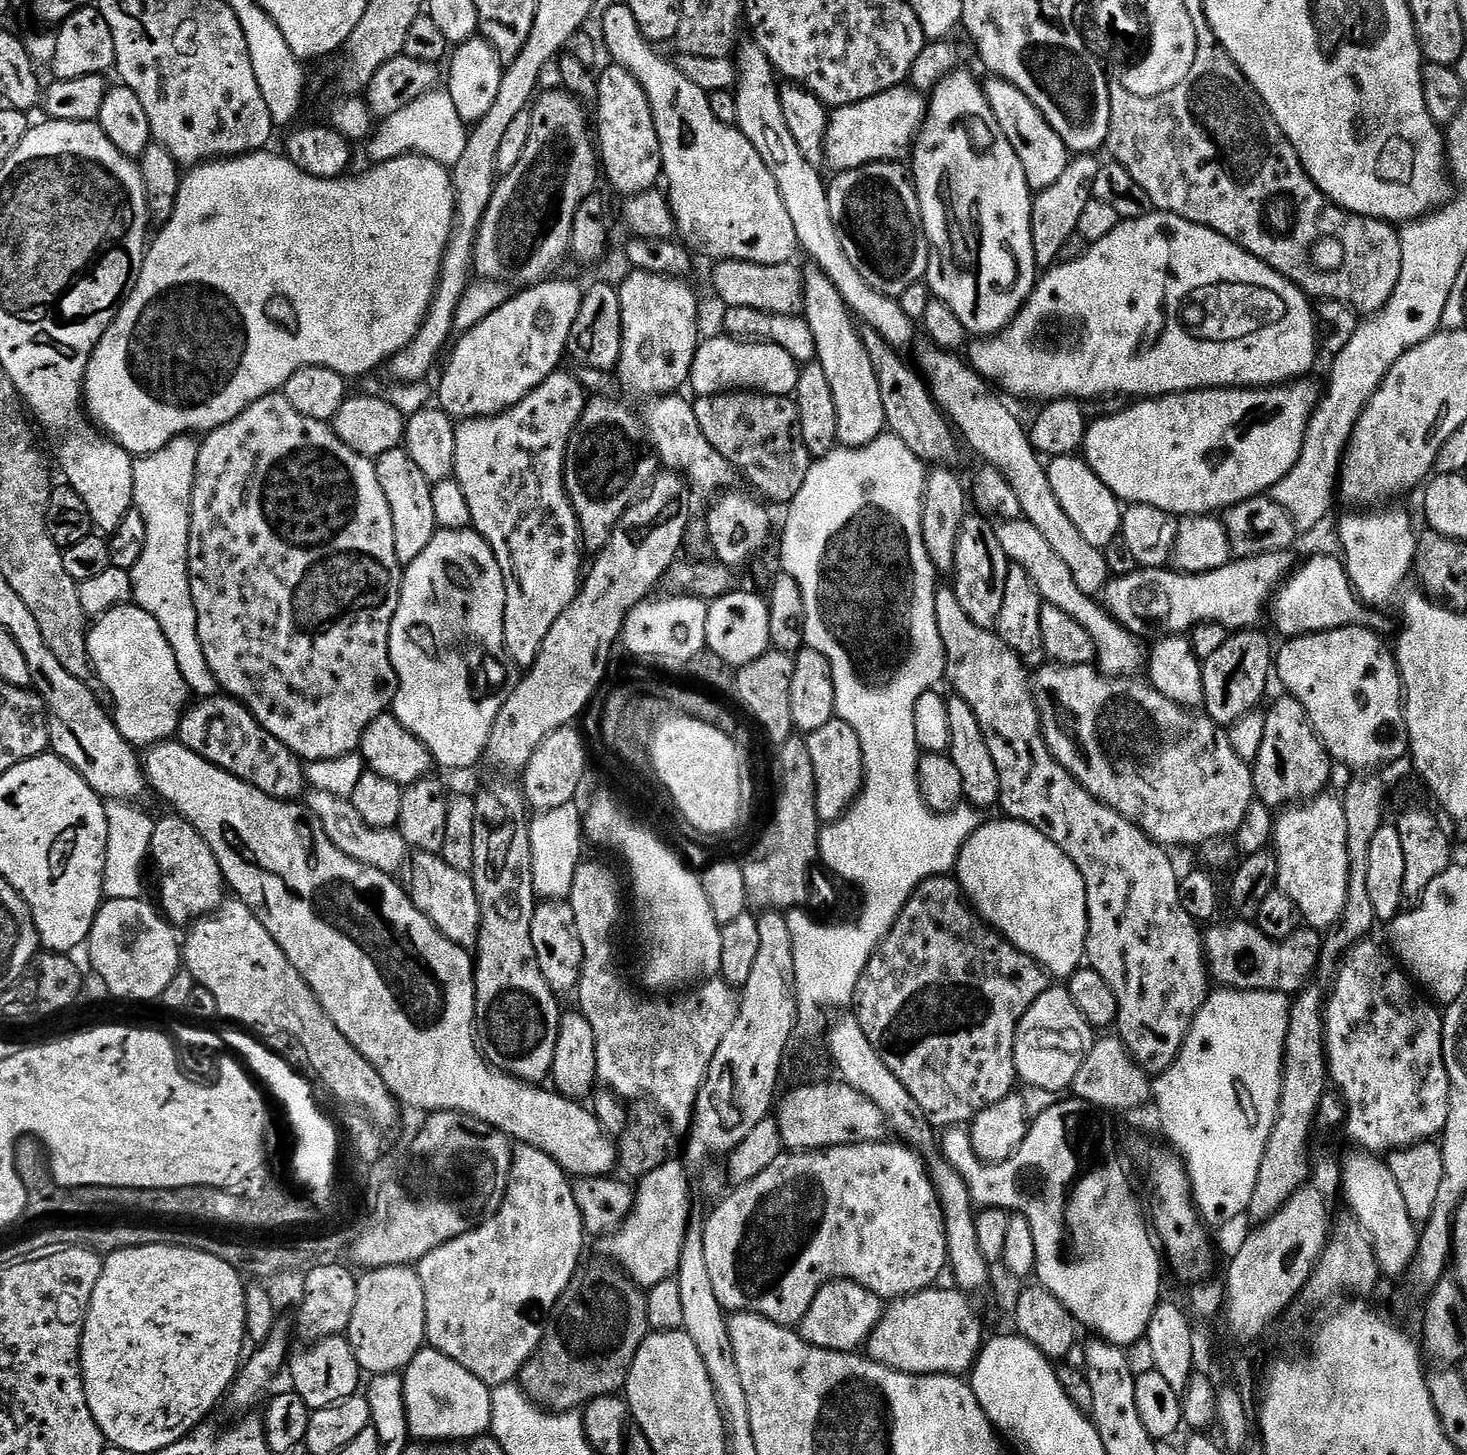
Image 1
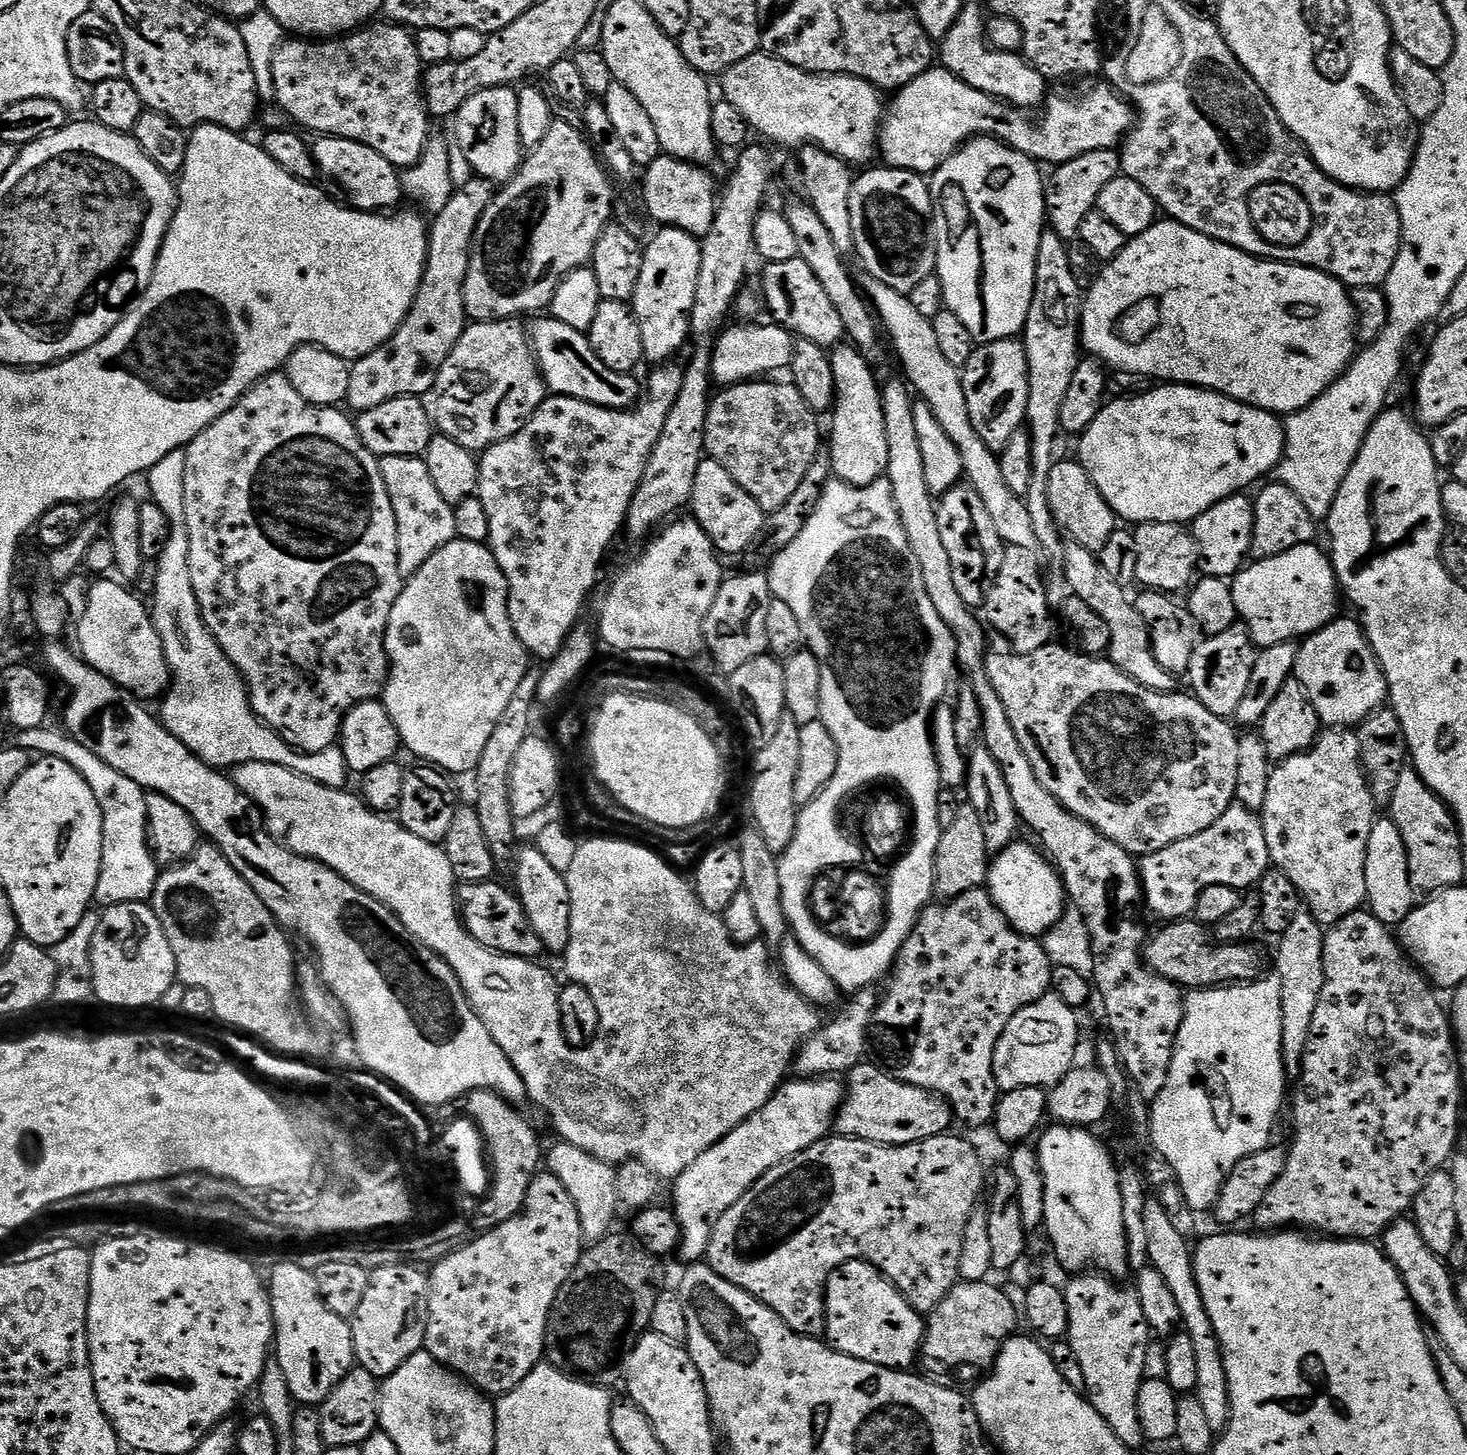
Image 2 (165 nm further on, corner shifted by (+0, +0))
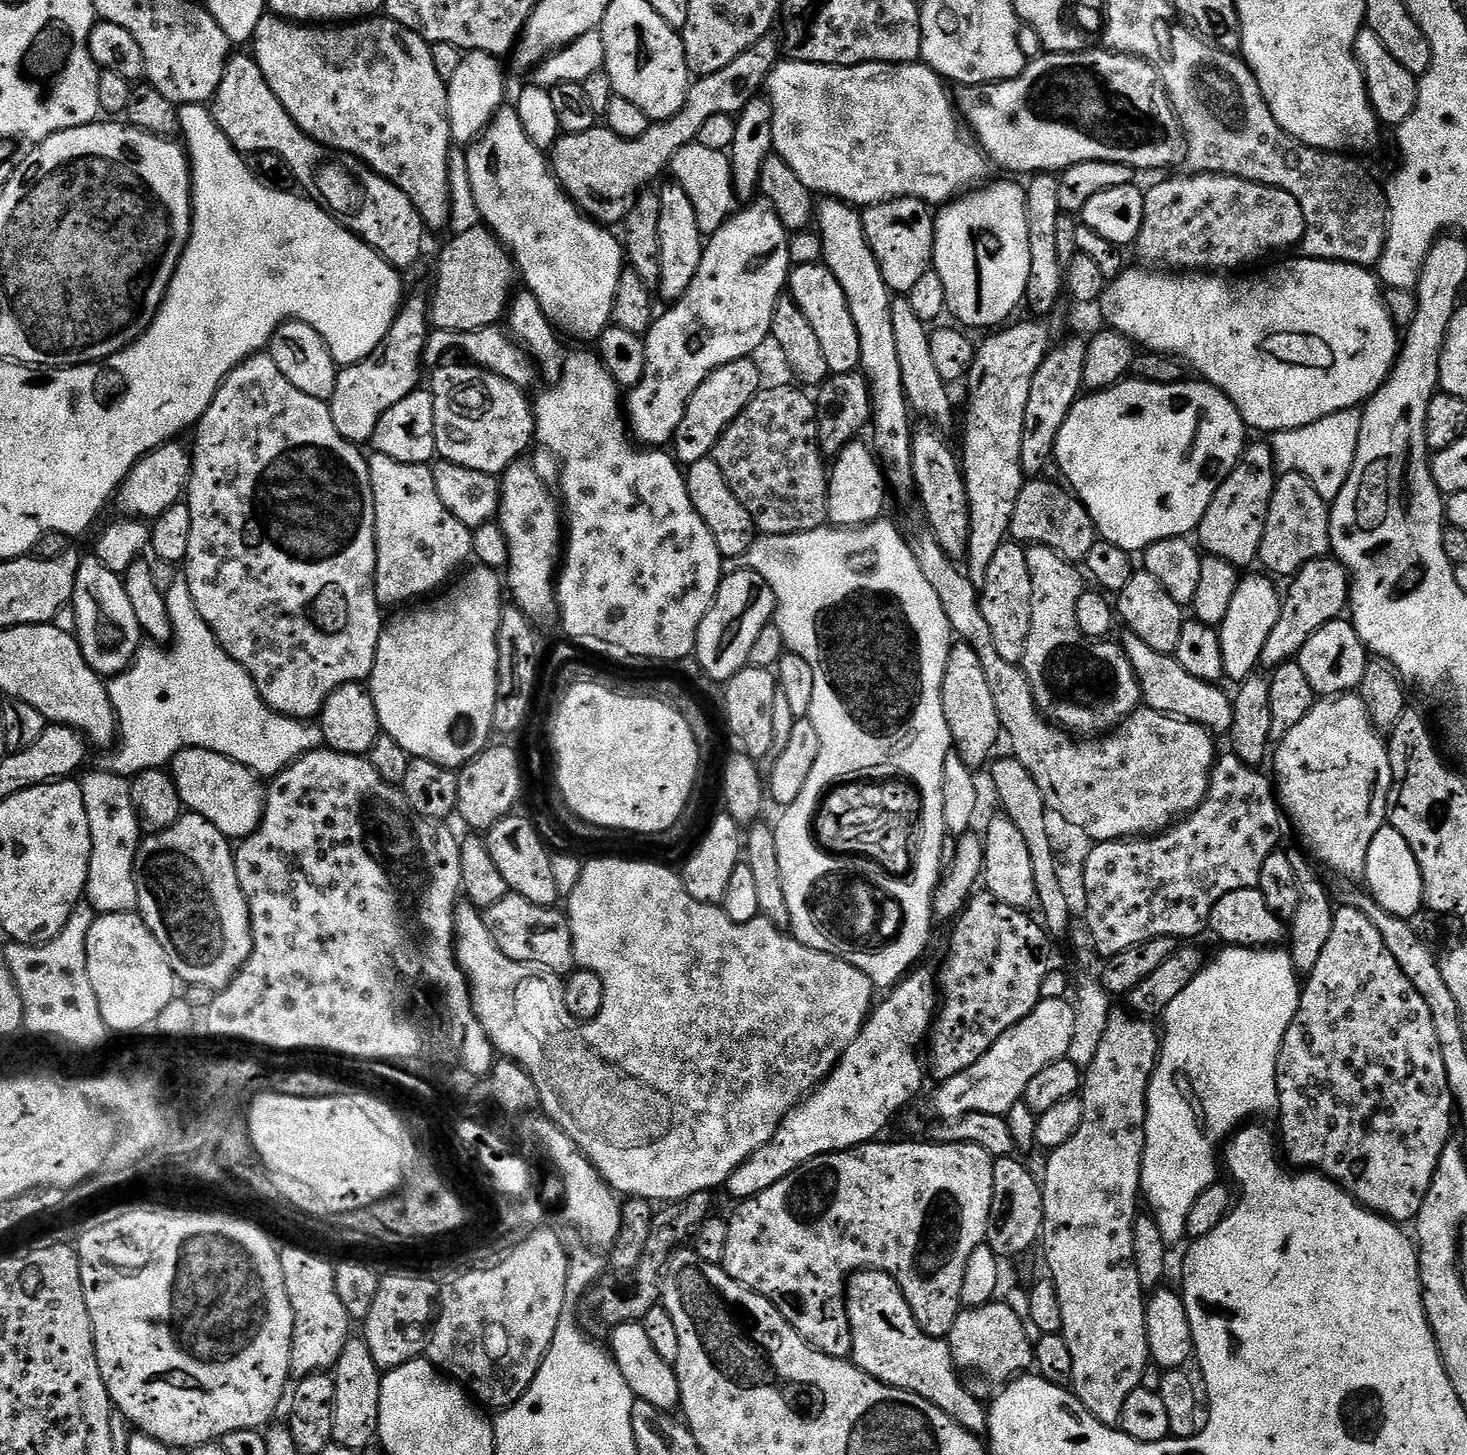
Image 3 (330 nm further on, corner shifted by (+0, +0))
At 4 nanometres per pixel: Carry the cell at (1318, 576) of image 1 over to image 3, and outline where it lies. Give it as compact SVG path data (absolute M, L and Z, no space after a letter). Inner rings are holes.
M1245 575L1241 579L1230 604L1230 611L1218 628L1222 642L1224 671L1227 677L1236 680L1235 682L1246 680L1257 669L1262 648L1281 613L1281 593L1278 594L1273 582L1268 580L1270 578L1264 576Z

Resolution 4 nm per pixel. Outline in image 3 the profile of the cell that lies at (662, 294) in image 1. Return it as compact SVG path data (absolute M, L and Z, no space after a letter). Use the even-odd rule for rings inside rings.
M668 182L665 188L661 187L659 189L659 194L660 201L662 202L662 219L658 222L658 234L662 242L662 262L660 263L658 292L660 291L668 299L668 302L675 302L679 300L682 294L686 294L686 290L690 286L694 274L698 274L698 266L702 262L706 237L698 226L698 214L694 212L690 194L686 194L686 190L680 184Z

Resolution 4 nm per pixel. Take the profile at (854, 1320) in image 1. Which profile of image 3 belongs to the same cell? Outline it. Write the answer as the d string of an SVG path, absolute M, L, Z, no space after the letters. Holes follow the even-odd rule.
M862 1268L852 1273L846 1281L844 1301L852 1331L851 1363L878 1382L926 1398L966 1430L987 1433L988 1408L980 1405L979 1398L960 1381L961 1373L947 1339L922 1331L910 1310L907 1296L902 1294L889 1272Z

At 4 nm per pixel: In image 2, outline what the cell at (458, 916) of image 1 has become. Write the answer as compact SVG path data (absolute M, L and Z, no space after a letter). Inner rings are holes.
M495 879L483 880L477 884L461 883L458 888L460 915L470 935L482 942L490 950L500 952L504 956L520 956L536 958L542 949L538 934L534 934L534 926L526 918L526 910L519 896L511 887L503 888Z

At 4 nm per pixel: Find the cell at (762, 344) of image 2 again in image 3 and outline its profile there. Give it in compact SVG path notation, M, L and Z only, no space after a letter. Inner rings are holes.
M752 358L730 362L710 373L706 382L694 390L694 398L690 398L686 406L686 414L678 425L674 441L674 455L681 465L709 459L724 431L732 425L734 418L738 418L738 414L742 414L742 410L746 410L748 403L760 391L762 381L756 362Z

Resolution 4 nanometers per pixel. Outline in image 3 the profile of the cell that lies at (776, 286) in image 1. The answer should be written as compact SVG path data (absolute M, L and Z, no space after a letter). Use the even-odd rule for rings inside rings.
M797 264L788 277L791 299L799 304L800 309L810 318L814 332L822 342L826 353L829 373L854 372L860 368L860 339L858 326L850 314L850 306L838 278L829 270L827 264Z

